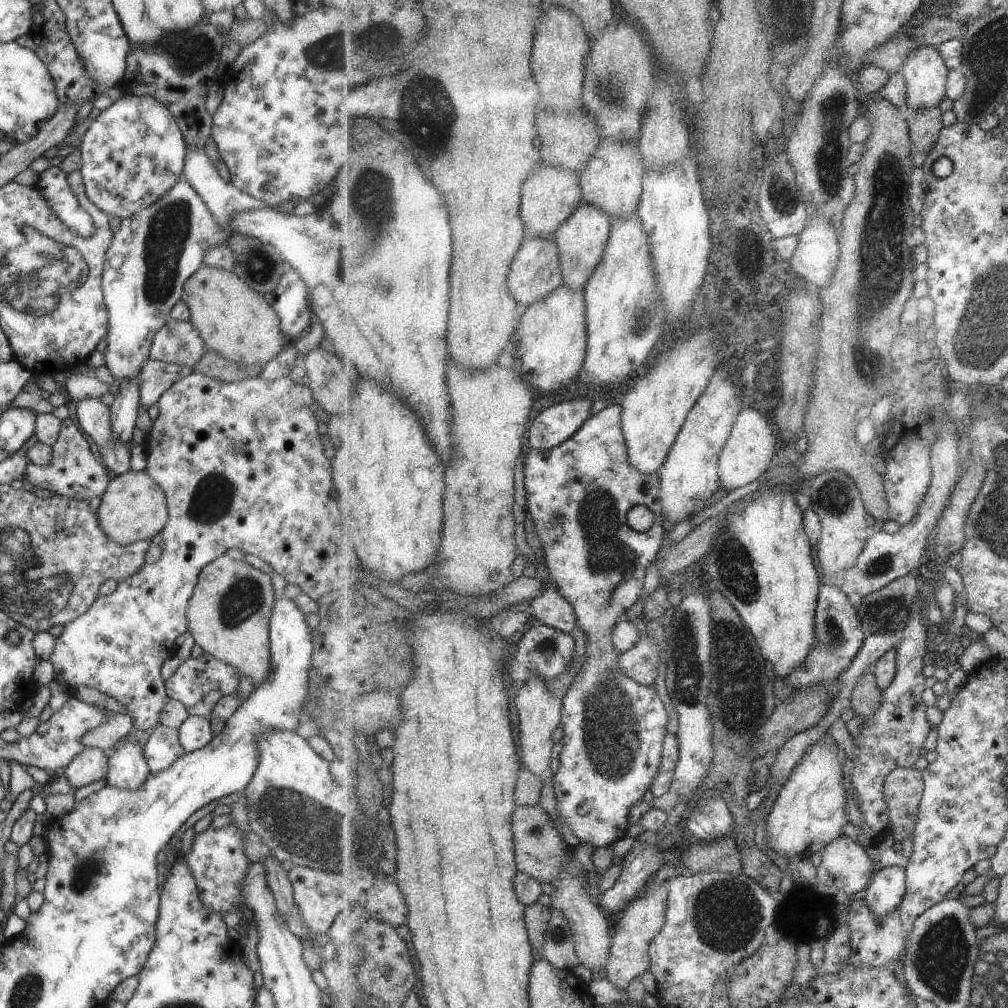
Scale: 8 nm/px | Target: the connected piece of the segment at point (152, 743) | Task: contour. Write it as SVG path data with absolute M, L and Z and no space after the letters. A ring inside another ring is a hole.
M157 724L145 741L142 753L148 769L155 774L169 768L185 752L178 741L177 730Z

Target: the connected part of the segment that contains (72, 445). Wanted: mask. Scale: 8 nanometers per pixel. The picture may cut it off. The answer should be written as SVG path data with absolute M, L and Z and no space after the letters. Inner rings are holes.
M69 418L61 420L60 430L55 442L50 446L51 460L45 466L36 466L28 463L25 466L23 479L32 486L54 492L54 496L59 498L73 498L73 500L83 500L89 502L93 497L103 494L108 480L110 479L105 472L105 468L93 458L91 448L79 428L71 422Z

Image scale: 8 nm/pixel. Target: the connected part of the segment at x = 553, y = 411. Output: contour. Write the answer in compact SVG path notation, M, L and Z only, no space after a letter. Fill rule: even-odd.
M578 396L571 401L547 404L530 426L528 444L548 451L567 442L592 418L591 405L591 401Z

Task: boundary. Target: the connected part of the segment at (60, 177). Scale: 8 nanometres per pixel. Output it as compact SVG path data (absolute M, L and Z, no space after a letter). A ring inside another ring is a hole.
M50 166L38 174L33 187L41 198L49 202L49 208L65 228L83 238L93 234L93 222L87 212L79 207L76 185L71 185L58 166Z

